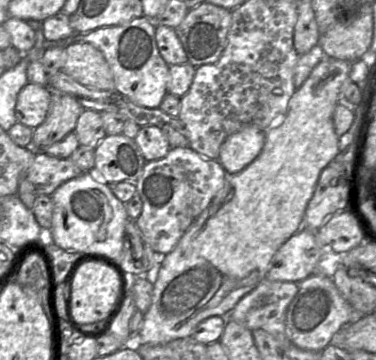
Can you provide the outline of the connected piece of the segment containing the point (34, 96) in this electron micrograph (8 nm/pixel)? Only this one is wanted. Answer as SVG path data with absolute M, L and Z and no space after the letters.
M27 83L17 96L17 121L34 130L45 121L50 106L51 89L48 86Z

